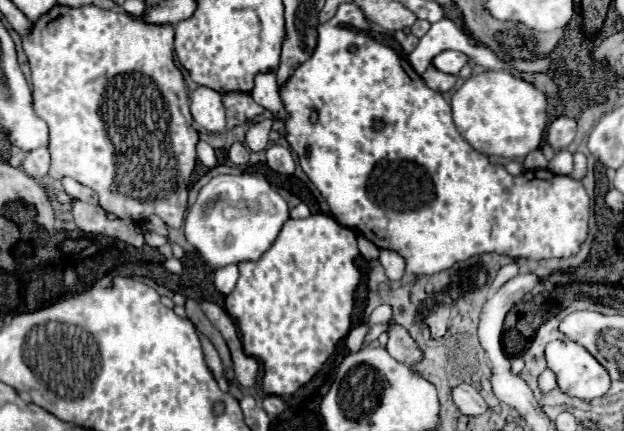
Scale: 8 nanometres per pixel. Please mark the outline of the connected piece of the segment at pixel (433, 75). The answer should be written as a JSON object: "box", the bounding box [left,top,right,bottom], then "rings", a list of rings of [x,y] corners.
{"box":[422,66,456,92],"rings":[[[430,66],[430,68],[422,74],[422,78],[424,78],[424,82],[426,82],[432,90],[436,90],[436,92],[448,92],[448,90],[452,90],[454,84],[456,84],[456,76],[444,74],[444,72],[436,70],[434,66]]]}

